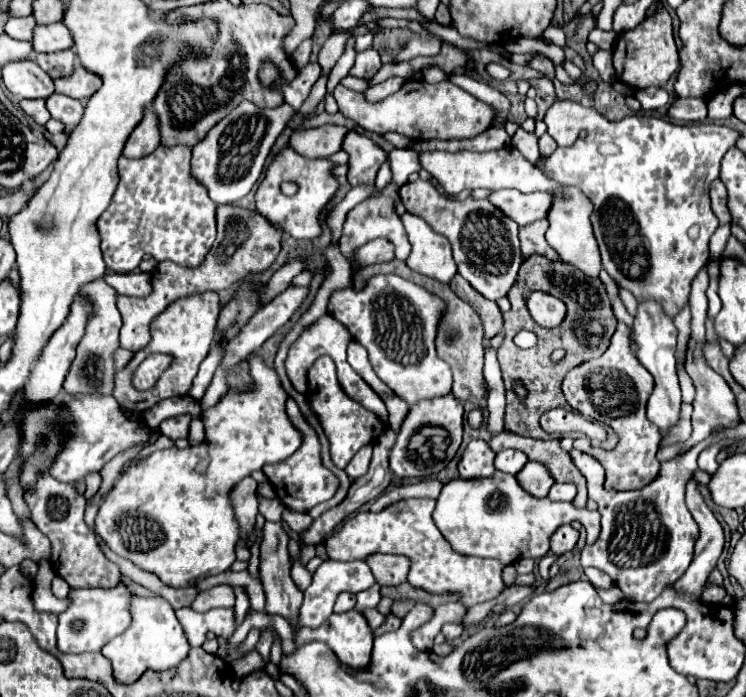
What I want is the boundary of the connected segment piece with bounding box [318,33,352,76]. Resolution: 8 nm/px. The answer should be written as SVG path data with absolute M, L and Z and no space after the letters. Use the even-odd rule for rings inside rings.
M350 33L332 34L324 43L318 54L318 63L321 66L321 75L329 75L338 59L344 52Z

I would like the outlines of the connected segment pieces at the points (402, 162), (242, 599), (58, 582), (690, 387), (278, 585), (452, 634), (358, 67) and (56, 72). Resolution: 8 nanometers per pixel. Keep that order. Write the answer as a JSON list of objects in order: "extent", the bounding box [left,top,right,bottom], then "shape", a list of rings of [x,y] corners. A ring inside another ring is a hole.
[{"extent":[388,148,420,187],"shape":[[[394,148],[388,154],[388,158],[392,171],[392,181],[399,187],[404,185],[406,178],[408,178],[412,172],[418,172],[418,170],[420,170],[418,154],[416,154],[414,150],[410,150],[410,148],[404,148],[404,150]]]},{"extent":[234,588,250,628],"shape":[[[234,588],[236,590],[236,602],[234,605],[235,615],[236,615],[236,628],[242,624],[246,612],[250,610],[250,602],[248,602],[248,596],[242,588]]]},{"extent":[52,576,70,598],"shape":[[[56,576],[56,578],[52,580],[52,594],[54,594],[56,598],[66,598],[66,596],[68,596],[68,592],[70,592],[68,582]]]},{"extent":[677,365,695,404],"shape":[[[679,365],[677,373],[682,392],[682,402],[692,404],[695,396],[695,388],[690,377],[685,371],[685,365]]]},{"extent":[260,522,302,628],"shape":[[[264,522],[262,528],[262,542],[260,542],[260,580],[266,592],[266,612],[284,616],[292,628],[296,628],[298,608],[302,604],[302,592],[290,578],[290,554],[288,554],[288,532],[284,530],[282,522]]]},{"extent":[441,623,463,641],"shape":[[[446,623],[442,626],[441,633],[444,635],[447,641],[452,641],[458,638],[463,632],[463,626],[461,624]]]},{"extent":[348,48,382,80],"shape":[[[368,48],[362,54],[356,54],[356,62],[354,62],[354,66],[350,68],[348,74],[350,76],[356,76],[356,78],[370,80],[378,72],[380,66],[382,66],[382,62],[380,62],[378,52],[372,50],[372,48]]]},{"extent":[36,50,76,80],"shape":[[[72,50],[52,52],[52,54],[36,54],[36,62],[50,78],[56,80],[56,78],[66,78],[74,72],[76,54]]]}]

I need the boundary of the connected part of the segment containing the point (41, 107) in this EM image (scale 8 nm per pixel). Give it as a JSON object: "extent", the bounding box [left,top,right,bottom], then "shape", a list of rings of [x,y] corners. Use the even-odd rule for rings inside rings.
{"extent":[20,100,50,124],"shape":[[[20,100],[20,108],[28,116],[32,116],[38,124],[46,124],[50,120],[50,112],[48,112],[44,100]]]}

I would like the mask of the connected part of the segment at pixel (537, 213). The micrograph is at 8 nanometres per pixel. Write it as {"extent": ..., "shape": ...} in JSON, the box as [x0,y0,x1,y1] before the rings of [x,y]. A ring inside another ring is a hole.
{"extent":[488,190,552,226],"shape":[[[498,190],[488,196],[488,202],[512,218],[518,226],[526,226],[534,220],[542,220],[548,214],[552,198],[544,192],[522,194],[516,190]]]}

